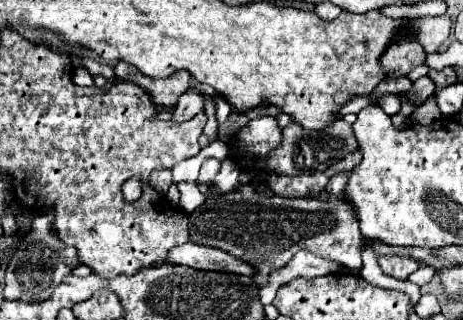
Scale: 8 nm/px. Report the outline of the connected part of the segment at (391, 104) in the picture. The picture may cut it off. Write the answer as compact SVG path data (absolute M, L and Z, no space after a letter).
M393 93L382 94L374 103L378 103L388 115L394 115L400 110L400 100Z

